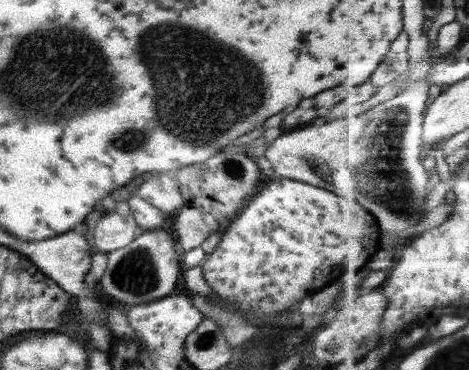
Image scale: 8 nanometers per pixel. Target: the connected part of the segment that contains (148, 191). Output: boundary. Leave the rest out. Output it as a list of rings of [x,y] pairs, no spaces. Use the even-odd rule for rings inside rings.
[[[152,173],[146,176],[135,194],[165,215],[186,205],[176,179],[168,173]]]

